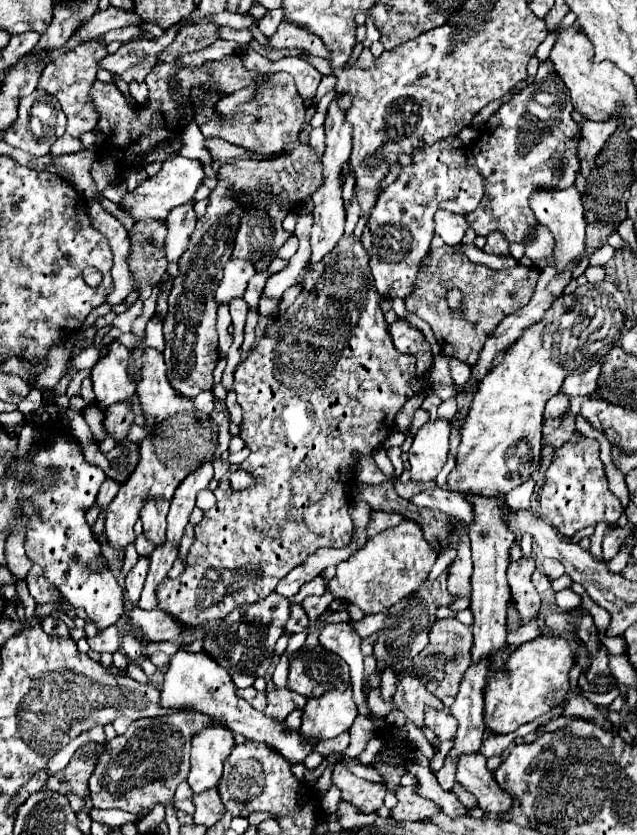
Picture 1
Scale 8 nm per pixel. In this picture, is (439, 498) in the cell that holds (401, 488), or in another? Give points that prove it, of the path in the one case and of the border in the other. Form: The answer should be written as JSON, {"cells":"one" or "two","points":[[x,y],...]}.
{"cells":"two","points":[[408,500],[420,494],[420,491],[424,491],[424,489],[436,487]]}

